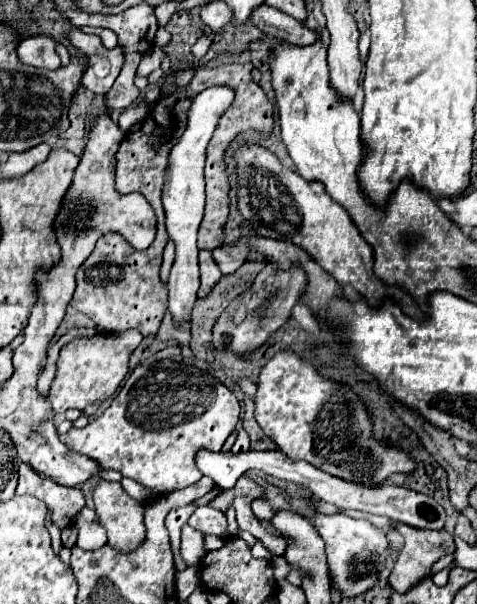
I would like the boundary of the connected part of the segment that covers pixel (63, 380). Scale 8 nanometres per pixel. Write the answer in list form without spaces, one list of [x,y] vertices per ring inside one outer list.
[[[136,329],[122,333],[96,333],[92,337],[76,337],[60,349],[58,371],[52,381],[48,401],[54,413],[64,413],[66,409],[84,409],[92,401],[106,401],[114,395],[118,385],[128,373],[130,353],[140,345],[142,335]]]

